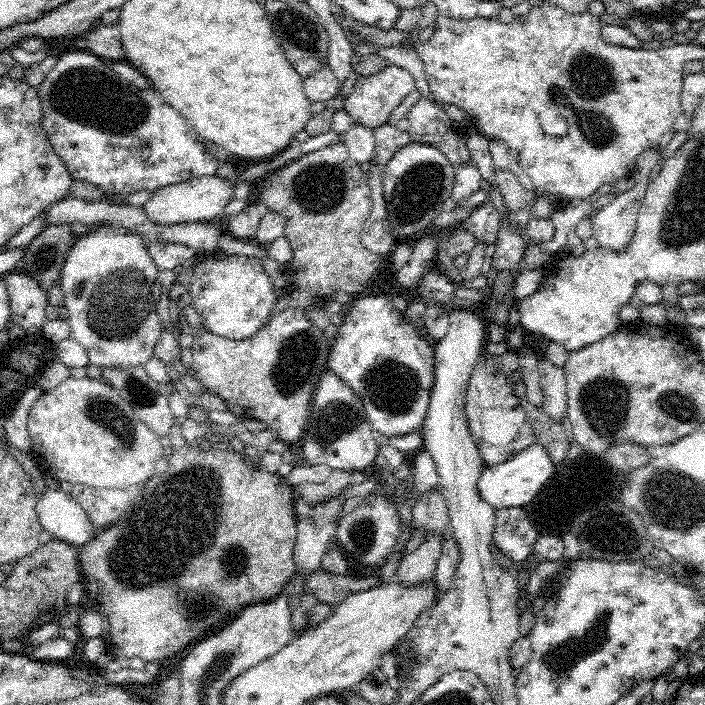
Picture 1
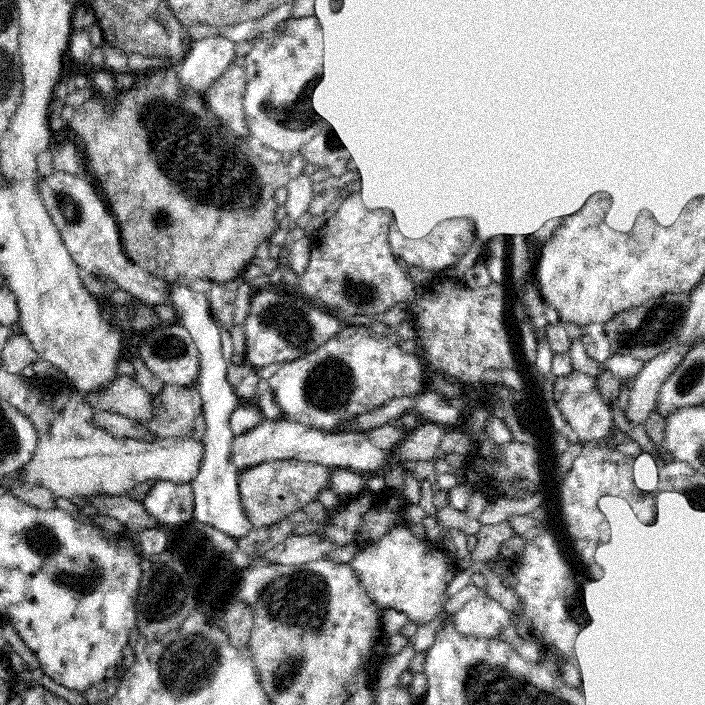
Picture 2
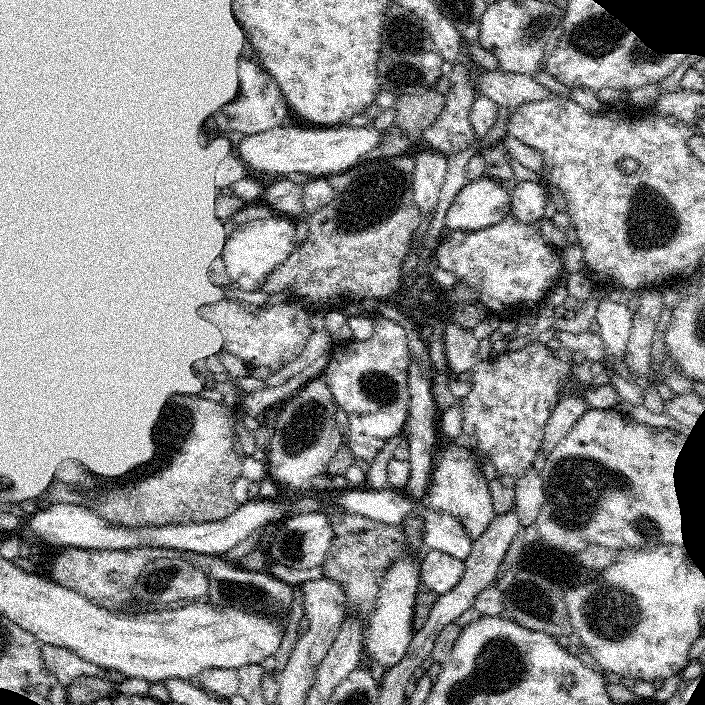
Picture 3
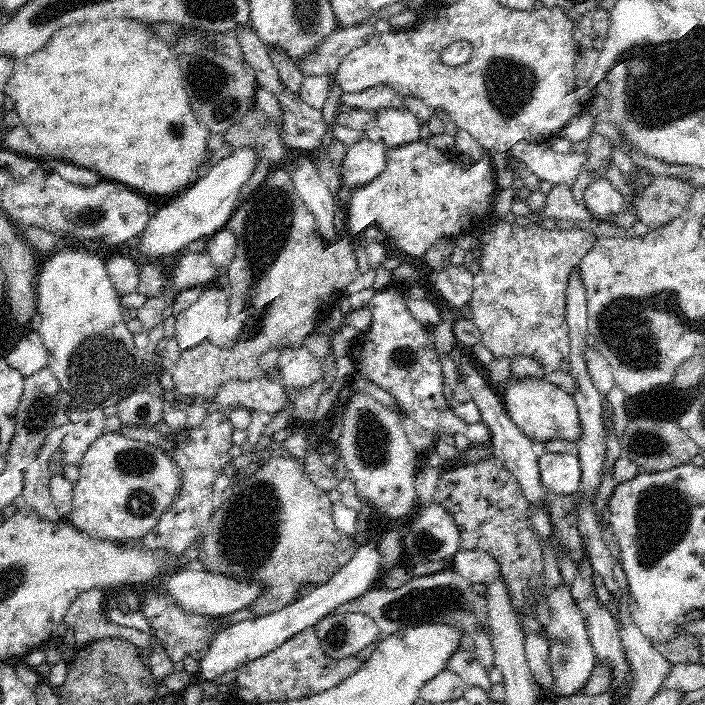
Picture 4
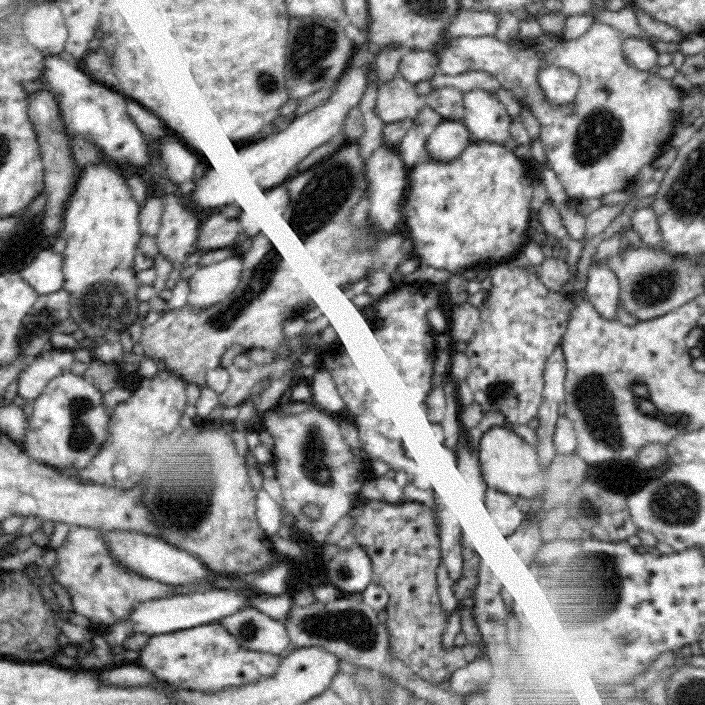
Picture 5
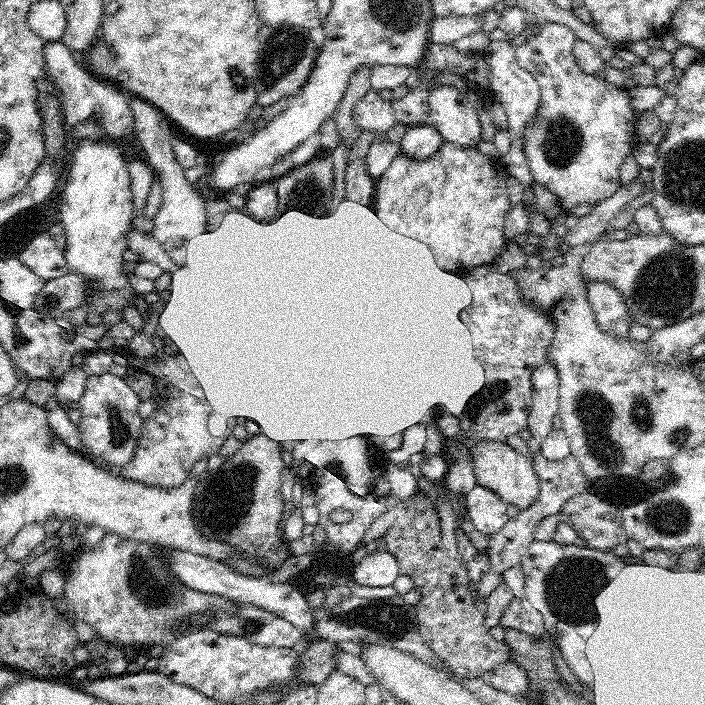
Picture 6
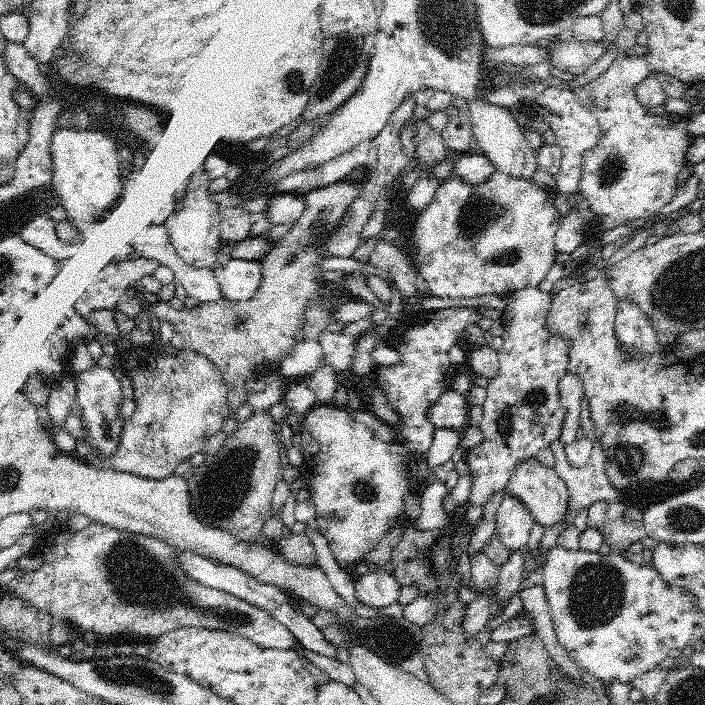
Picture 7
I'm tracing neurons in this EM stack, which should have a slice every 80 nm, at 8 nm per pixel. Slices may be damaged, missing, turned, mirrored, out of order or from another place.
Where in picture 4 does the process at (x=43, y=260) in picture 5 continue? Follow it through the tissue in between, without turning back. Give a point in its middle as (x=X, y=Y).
(x=30, y=357)

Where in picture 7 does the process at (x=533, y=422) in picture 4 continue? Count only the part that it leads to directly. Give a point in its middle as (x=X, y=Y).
(x=547, y=497)

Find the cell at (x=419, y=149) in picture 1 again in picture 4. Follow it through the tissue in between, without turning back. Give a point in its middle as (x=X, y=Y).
(x=365, y=159)

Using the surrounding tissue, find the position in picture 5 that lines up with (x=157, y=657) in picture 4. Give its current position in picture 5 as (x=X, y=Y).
(x=65, y=604)

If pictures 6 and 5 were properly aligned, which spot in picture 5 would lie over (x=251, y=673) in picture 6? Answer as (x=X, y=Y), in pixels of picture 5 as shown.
(x=246, y=675)

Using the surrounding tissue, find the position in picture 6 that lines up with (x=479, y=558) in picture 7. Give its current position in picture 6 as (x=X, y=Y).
(x=452, y=534)

